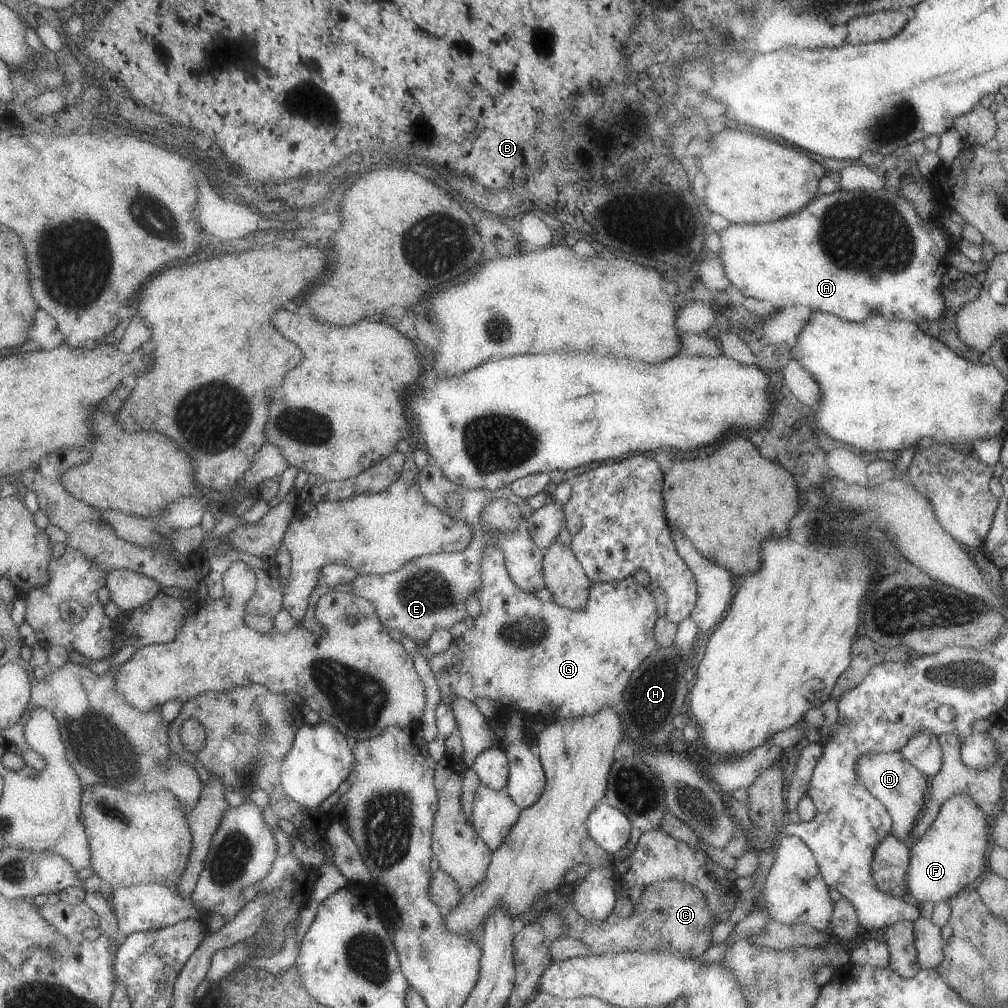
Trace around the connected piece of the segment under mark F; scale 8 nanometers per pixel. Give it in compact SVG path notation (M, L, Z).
M965 794L947 798L933 822L909 852L905 876L908 899L917 905L927 901L936 903L946 901L966 888L974 887L987 870L986 853L992 845L989 839L989 819Z

